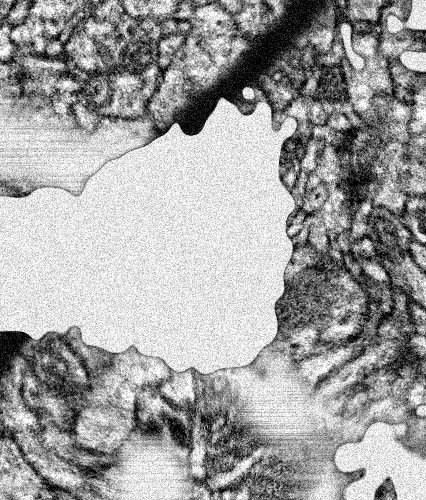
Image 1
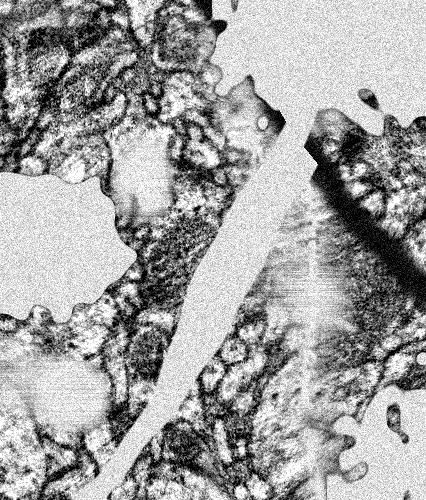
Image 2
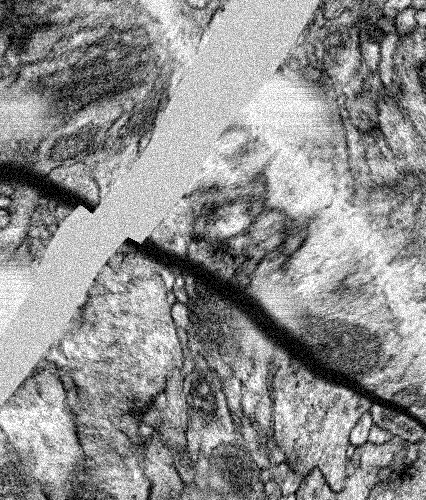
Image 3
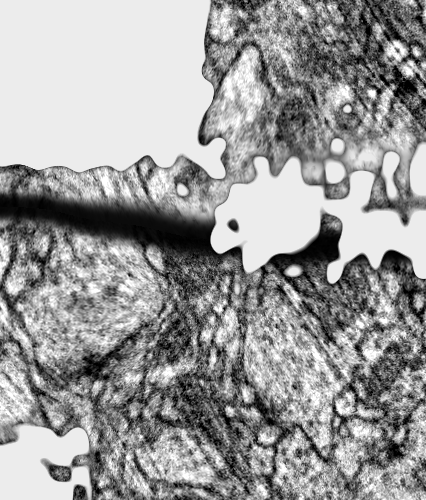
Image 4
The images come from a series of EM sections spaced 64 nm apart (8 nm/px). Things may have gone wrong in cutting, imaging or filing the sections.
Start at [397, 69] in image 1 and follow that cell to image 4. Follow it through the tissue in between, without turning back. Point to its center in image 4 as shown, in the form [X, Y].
[56, 415]

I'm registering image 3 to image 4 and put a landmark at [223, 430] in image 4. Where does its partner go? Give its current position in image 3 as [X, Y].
[261, 494]

